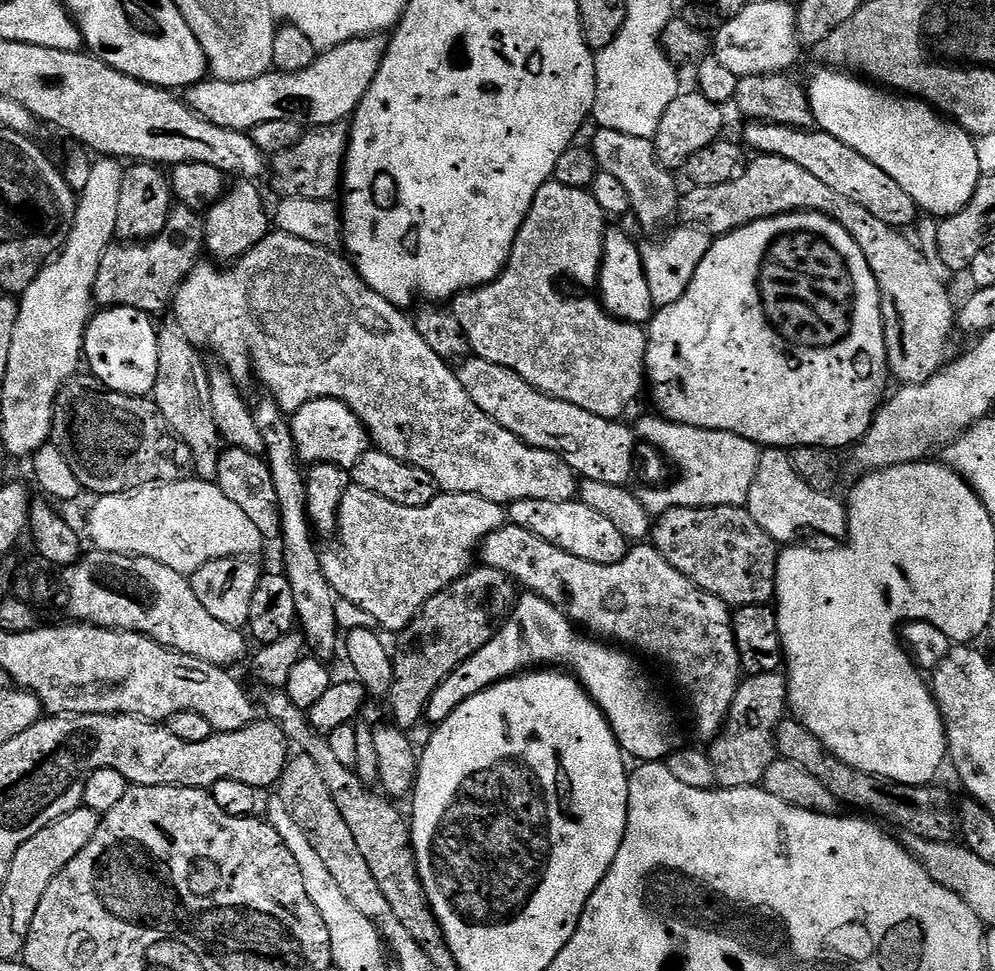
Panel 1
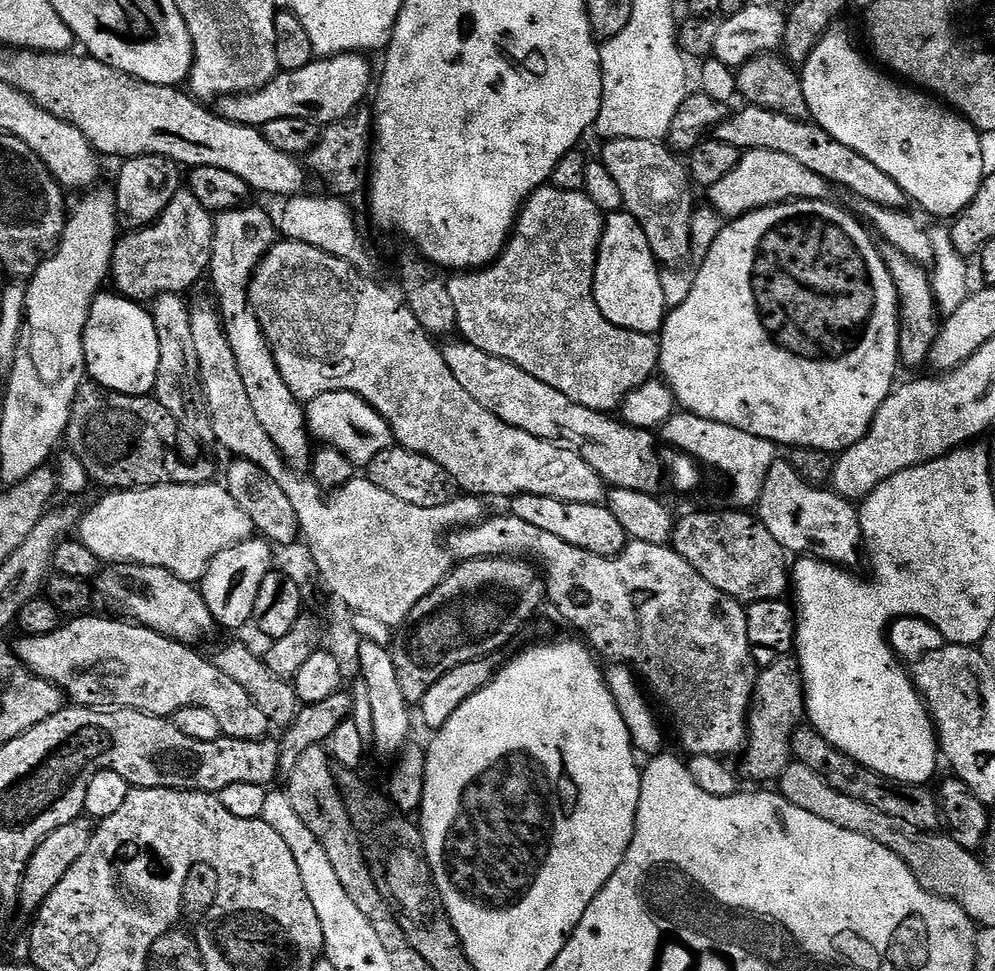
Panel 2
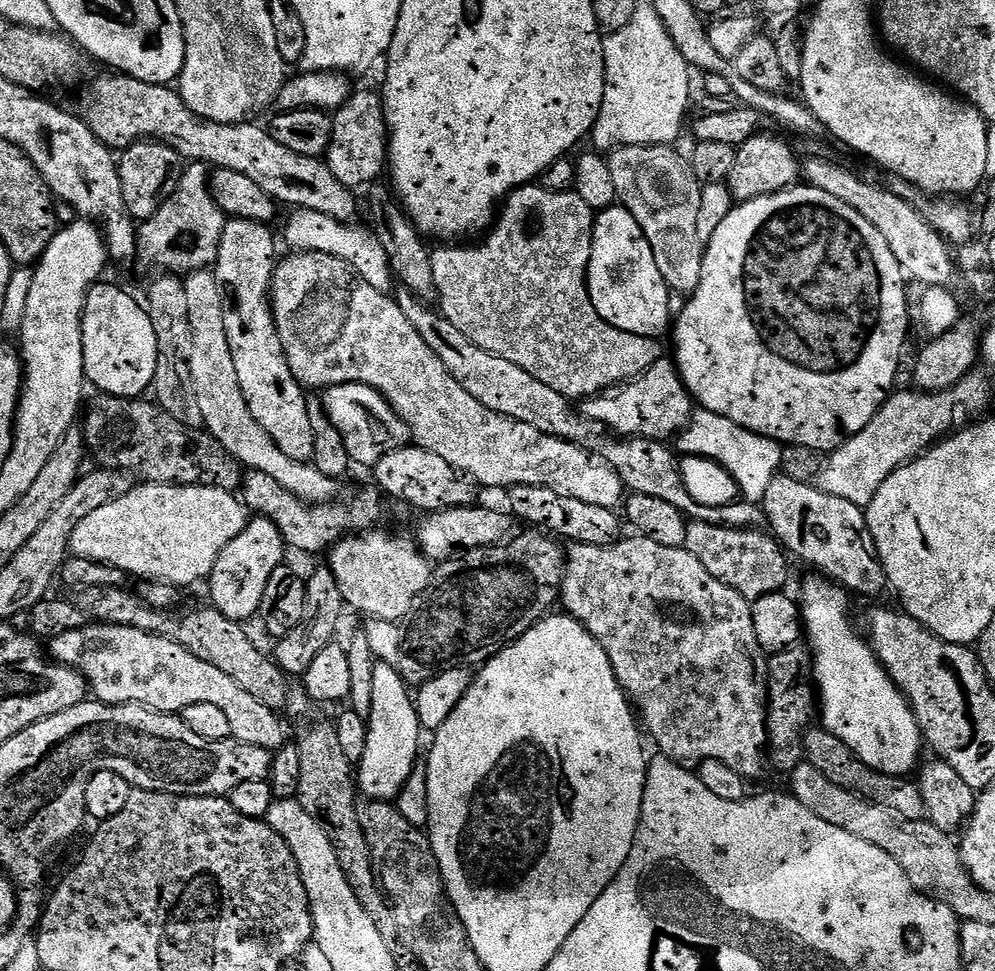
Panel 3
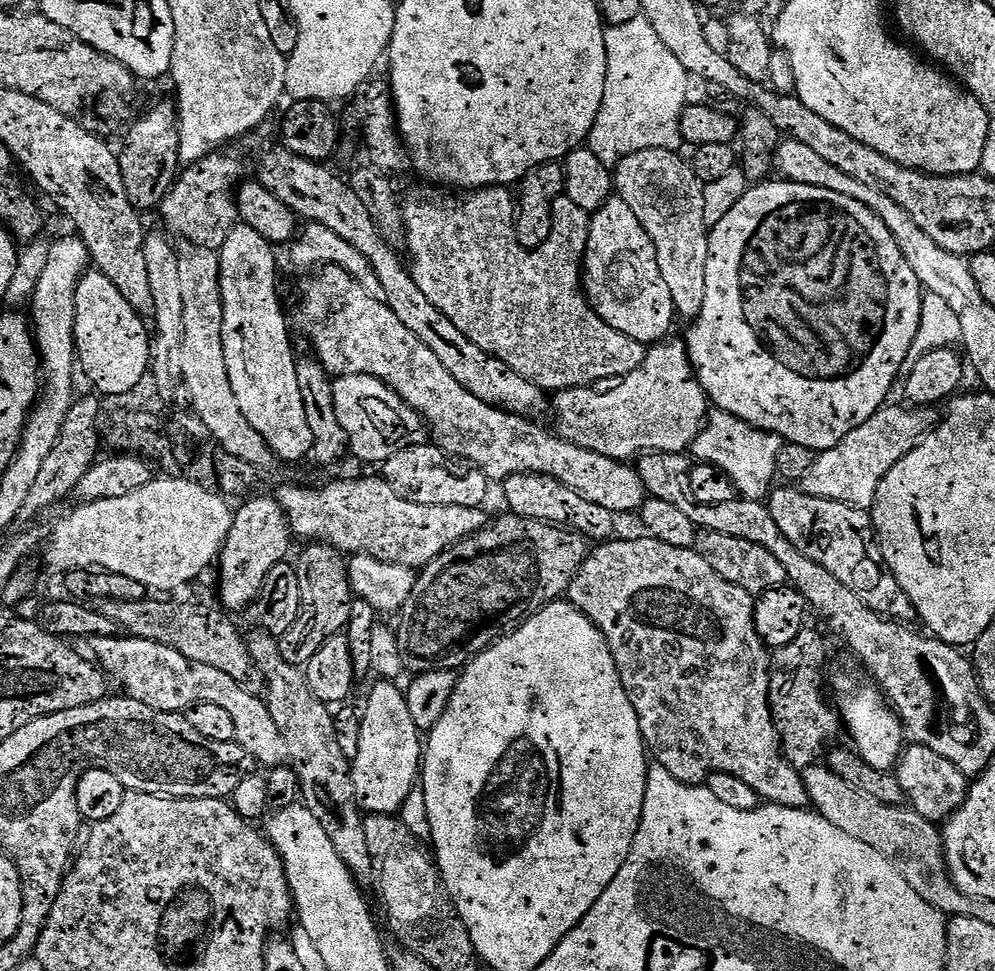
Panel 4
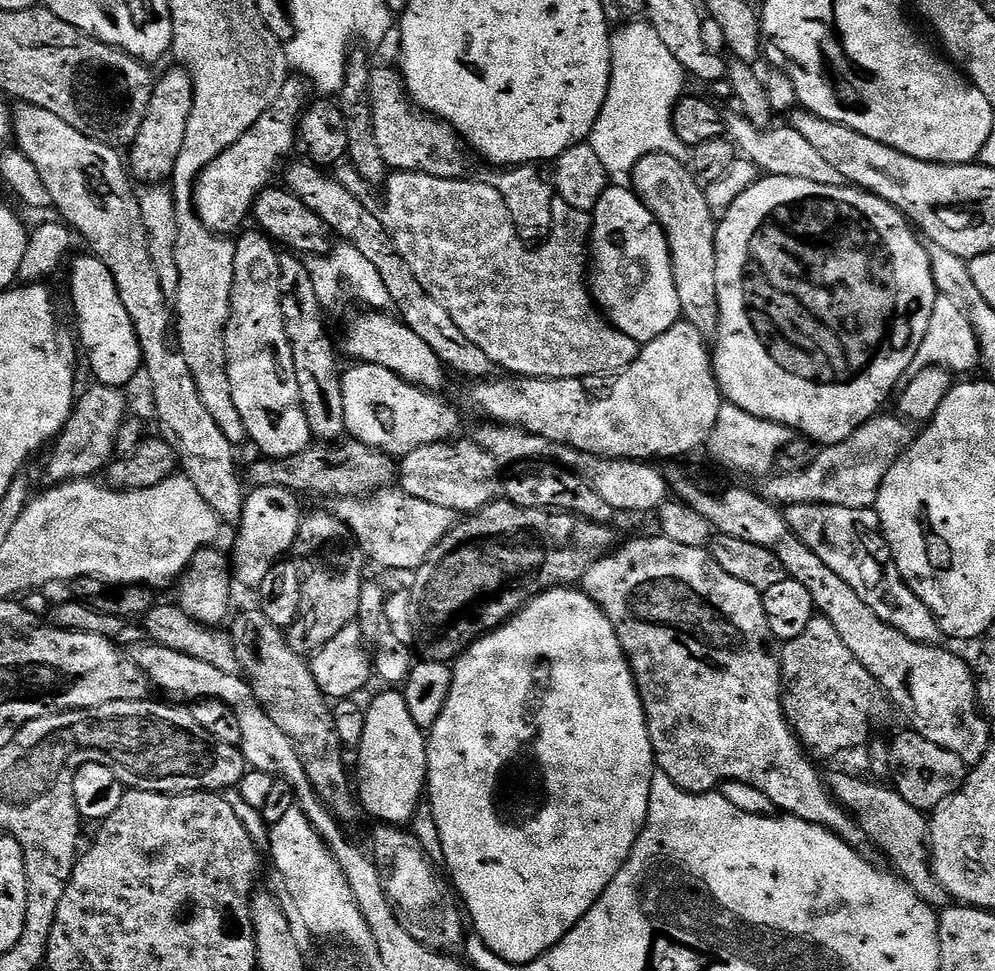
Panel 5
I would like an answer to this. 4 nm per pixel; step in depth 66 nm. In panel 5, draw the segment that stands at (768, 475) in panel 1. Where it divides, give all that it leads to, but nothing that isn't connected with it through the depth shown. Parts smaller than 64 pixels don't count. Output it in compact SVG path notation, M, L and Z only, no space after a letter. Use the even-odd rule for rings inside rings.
M790 504L783 509L786 522L806 546L838 578L843 578L846 583L855 590L858 598L866 602L882 622L894 626L906 638L910 638L919 644L936 644L941 639L942 633L934 614L906 586L902 574L892 557L892 551L884 537L884 531L880 528L880 519L875 507L871 508L847 508L837 504Z

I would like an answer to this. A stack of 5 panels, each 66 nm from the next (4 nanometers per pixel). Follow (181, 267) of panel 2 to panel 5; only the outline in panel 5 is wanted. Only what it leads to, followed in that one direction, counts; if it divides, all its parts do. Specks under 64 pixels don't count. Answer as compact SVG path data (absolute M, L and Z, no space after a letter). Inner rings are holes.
M290 78L286 81L280 96L268 107L266 114L262 114L262 118L258 118L258 122L254 122L238 142L234 142L234 146L218 154L218 158L214 158L214 162L210 162L210 166L206 166L196 179L192 190L196 217L217 236L228 238L233 235L231 232L239 233L245 227L244 219L249 219L256 197L275 181L272 179L276 176L280 160L287 161L287 156L294 152L296 127L300 115L310 103L308 92L309 85L303 79Z

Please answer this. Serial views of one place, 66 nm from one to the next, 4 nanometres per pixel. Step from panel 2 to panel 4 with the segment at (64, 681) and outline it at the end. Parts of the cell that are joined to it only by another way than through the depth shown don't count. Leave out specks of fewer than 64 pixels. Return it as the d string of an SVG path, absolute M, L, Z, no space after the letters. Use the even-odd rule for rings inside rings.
M127 634L97 636L91 644L91 655L113 681L120 680L124 687L121 688L123 695L128 699L154 706L154 710L181 714L187 713L195 704L218 702L218 706L223 706L234 722L236 743L255 758L257 765L280 766L288 760L286 738L282 738L282 730L278 730L274 718L270 718L267 703L261 697L259 700L253 689L243 688L234 682L230 674L214 670L214 666L202 666L202 662L194 662L186 658L186 654L178 654L178 650L162 646L162 642L146 642L146 638L134 638Z

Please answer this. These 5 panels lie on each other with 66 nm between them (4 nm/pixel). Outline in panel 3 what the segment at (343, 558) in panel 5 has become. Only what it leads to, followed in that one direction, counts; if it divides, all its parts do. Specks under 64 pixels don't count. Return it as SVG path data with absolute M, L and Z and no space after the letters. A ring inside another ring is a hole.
M321 566L312 577L307 577L304 585L304 609L302 619L294 630L290 630L284 636L275 641L276 652L274 659L289 677L303 677L304 671L314 662L314 658L328 644L333 643L336 627L340 624L340 611L345 611L346 605L342 594L336 585L336 579L332 577L332 569Z

